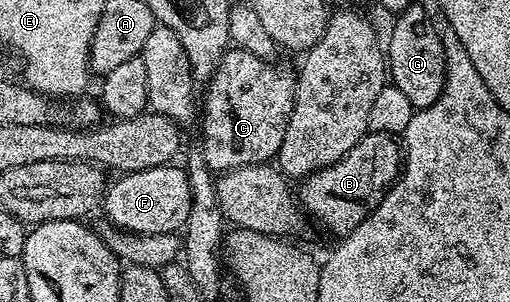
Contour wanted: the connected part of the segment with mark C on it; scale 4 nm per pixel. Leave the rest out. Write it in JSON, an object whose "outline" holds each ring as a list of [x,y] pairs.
{"outline":[[[232,46],[208,81],[200,136],[204,139],[204,157],[213,173],[229,172],[247,164],[262,164],[279,153],[294,106],[296,82],[274,64]]]}

